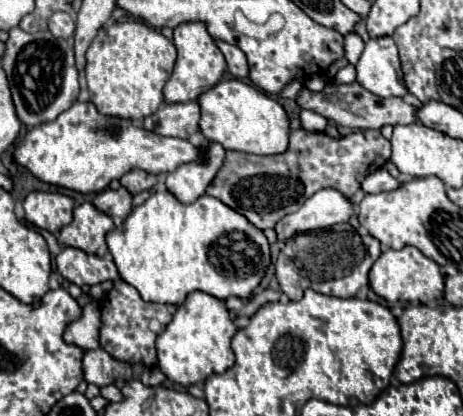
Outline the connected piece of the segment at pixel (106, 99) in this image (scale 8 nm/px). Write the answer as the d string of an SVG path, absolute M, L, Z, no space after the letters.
M122 21L102 27L86 51L86 83L92 103L102 115L142 121L164 101L162 87L172 75L176 47L142 21Z

